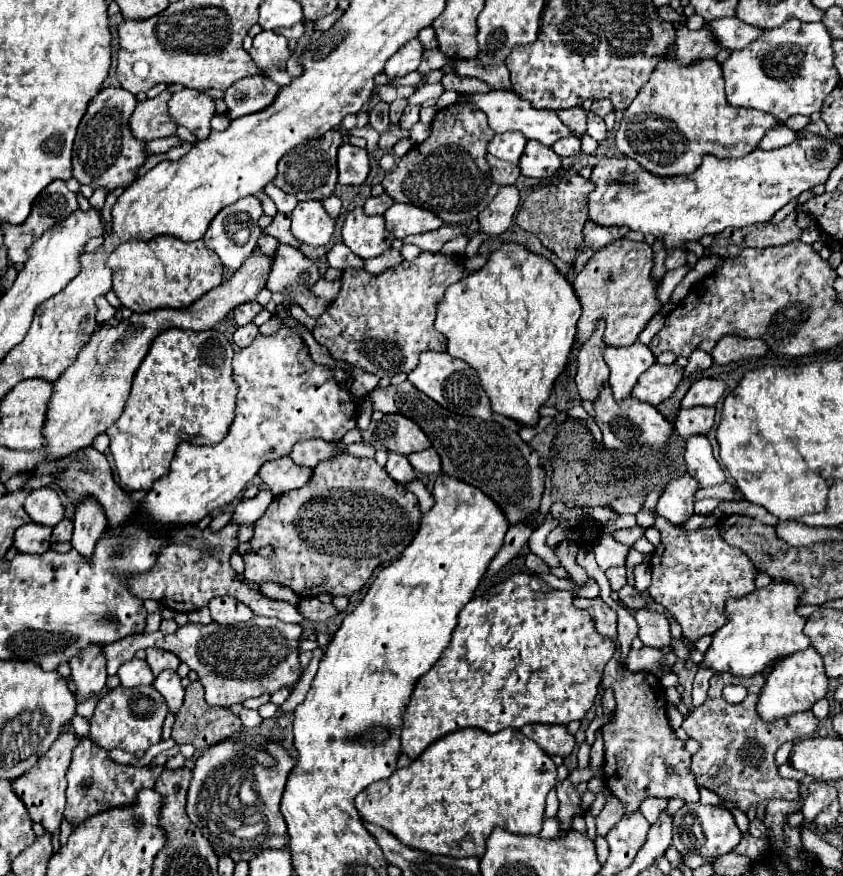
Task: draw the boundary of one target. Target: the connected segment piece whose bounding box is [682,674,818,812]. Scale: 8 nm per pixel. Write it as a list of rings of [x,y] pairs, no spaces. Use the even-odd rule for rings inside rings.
[[[720,674],[720,678],[710,678],[710,688],[706,702],[686,716],[682,728],[700,744],[700,752],[692,756],[692,772],[700,786],[716,792],[720,798],[734,802],[740,810],[748,810],[750,804],[762,800],[796,800],[798,786],[796,780],[786,780],[778,774],[774,754],[780,744],[788,740],[808,738],[816,726],[818,718],[808,710],[784,718],[784,722],[764,722],[756,712],[756,702],[764,686],[764,676],[756,674],[750,678],[740,678],[734,674]],[[726,684],[742,684],[748,696],[740,704],[728,704],[720,692]]]

